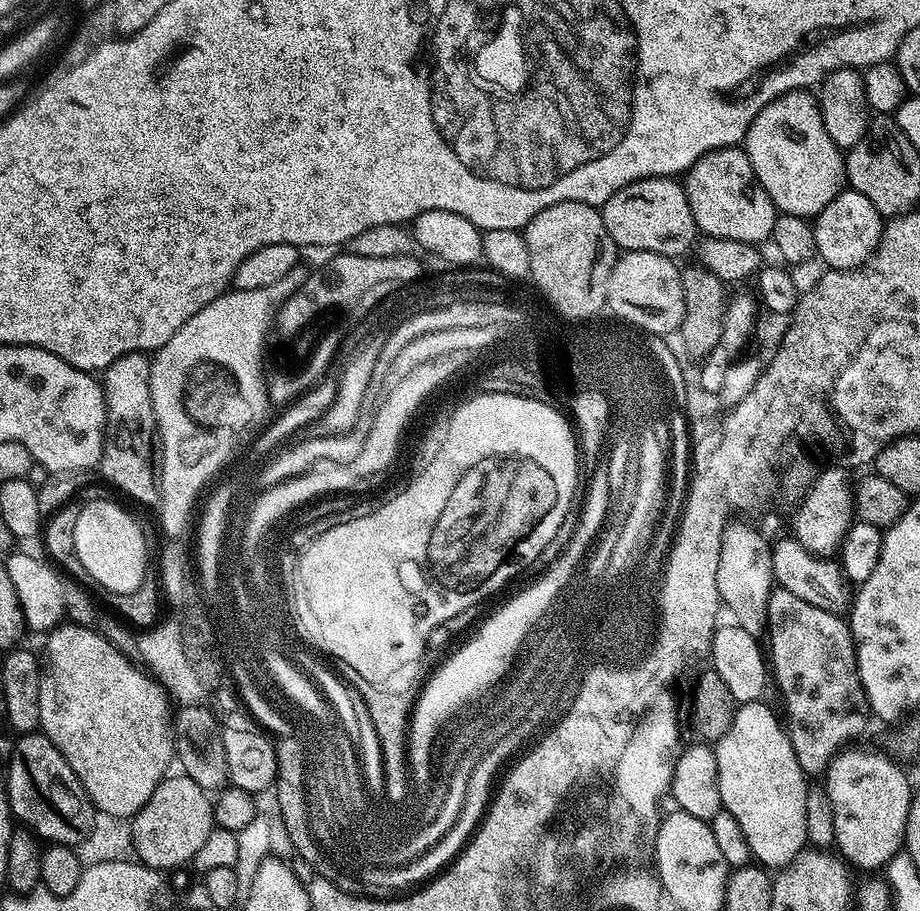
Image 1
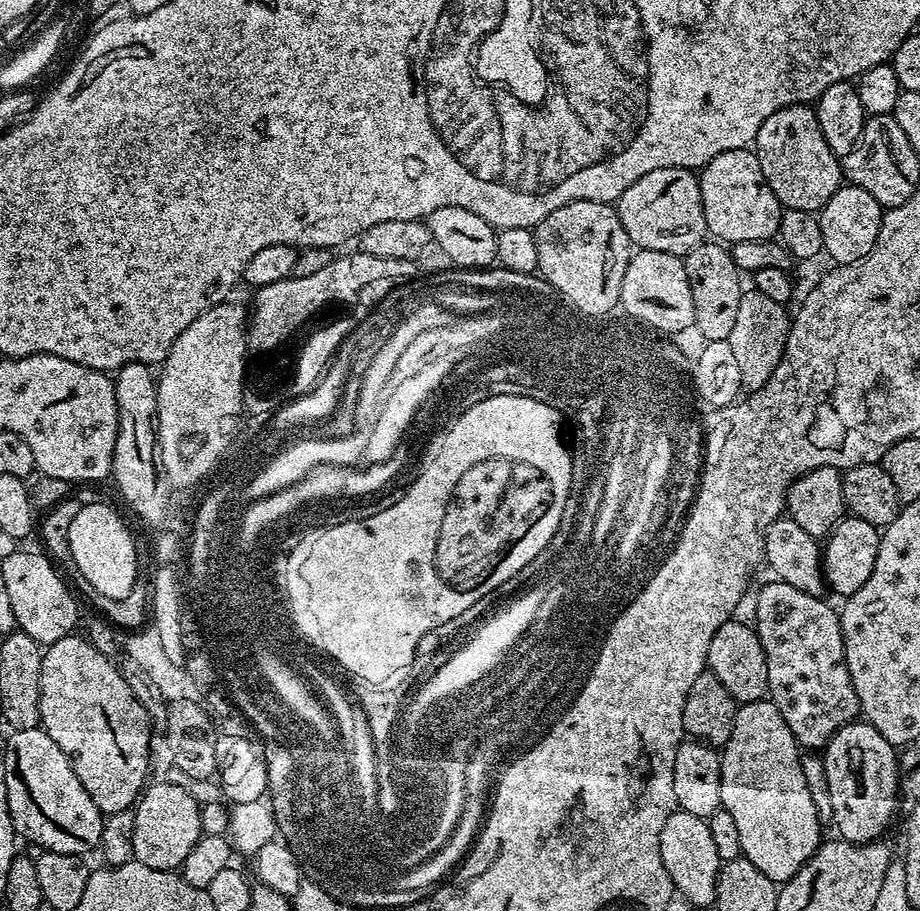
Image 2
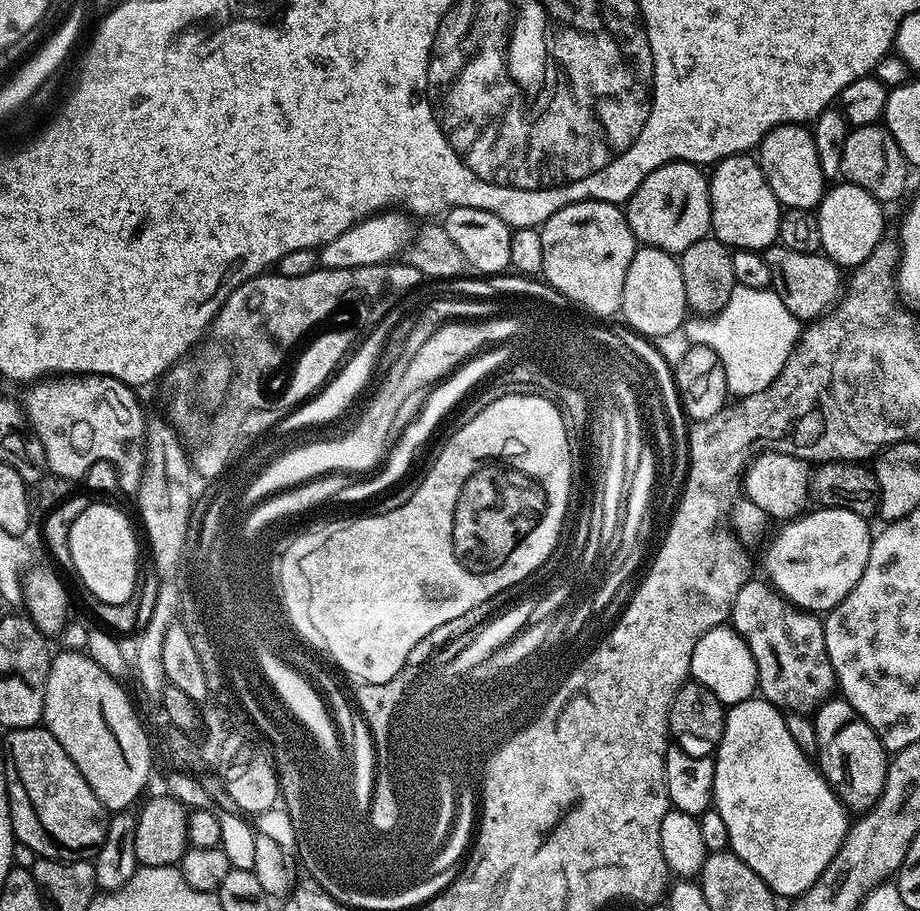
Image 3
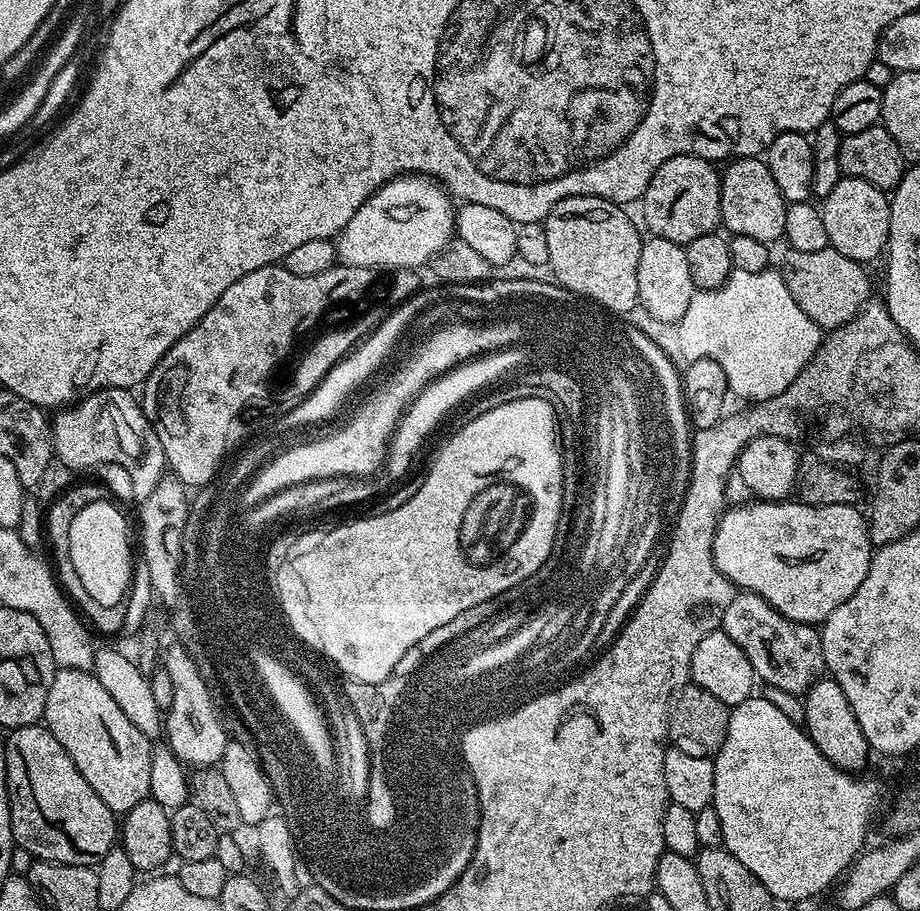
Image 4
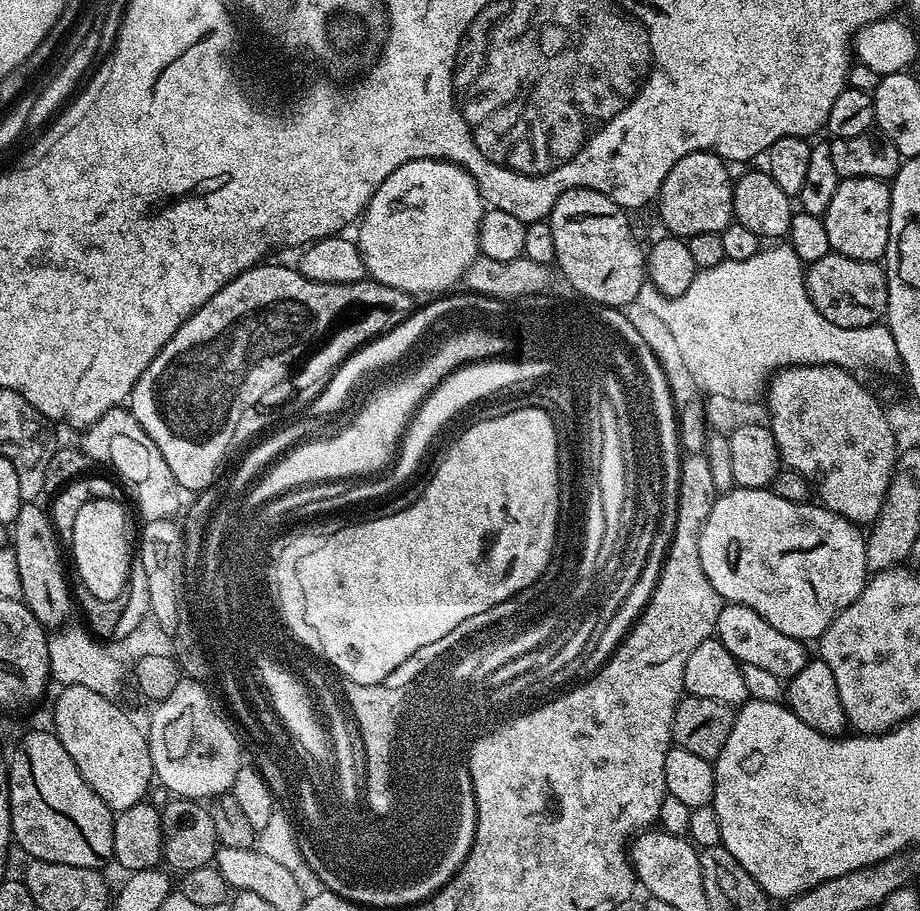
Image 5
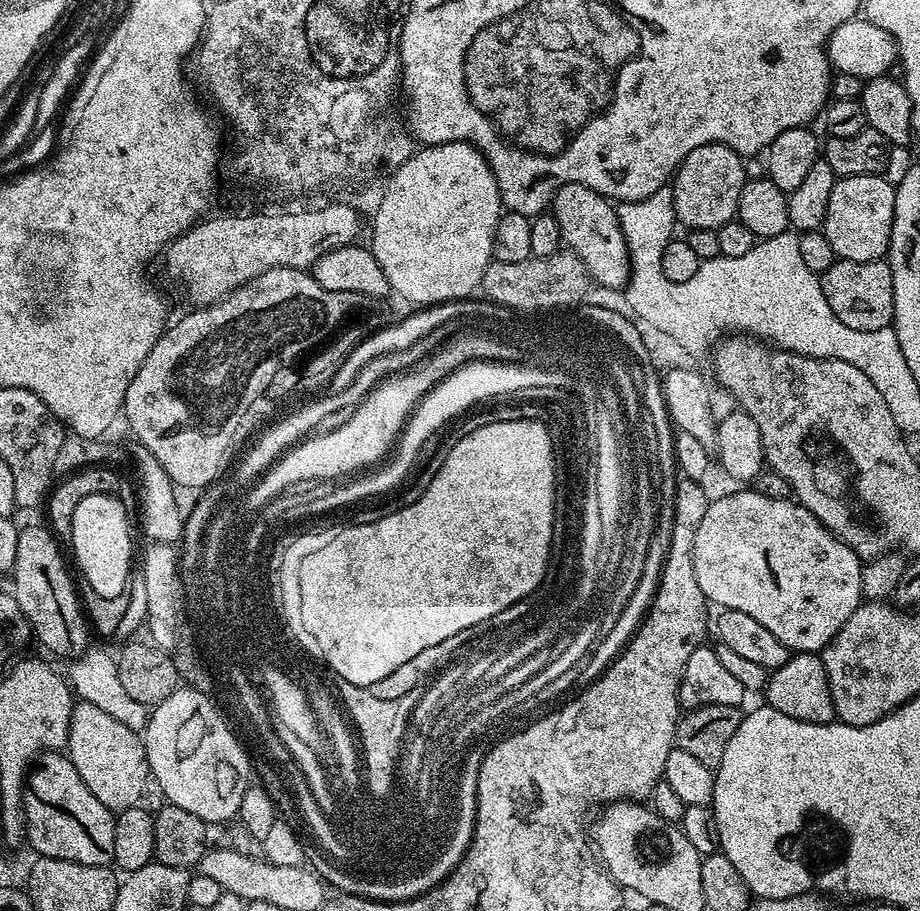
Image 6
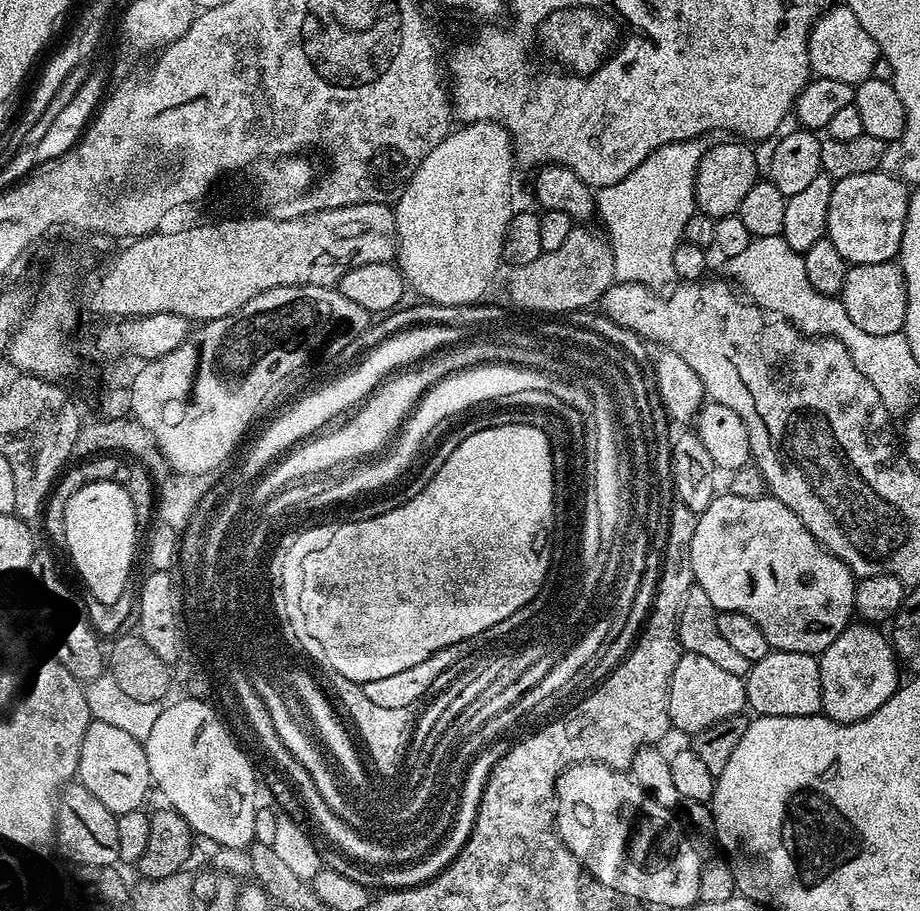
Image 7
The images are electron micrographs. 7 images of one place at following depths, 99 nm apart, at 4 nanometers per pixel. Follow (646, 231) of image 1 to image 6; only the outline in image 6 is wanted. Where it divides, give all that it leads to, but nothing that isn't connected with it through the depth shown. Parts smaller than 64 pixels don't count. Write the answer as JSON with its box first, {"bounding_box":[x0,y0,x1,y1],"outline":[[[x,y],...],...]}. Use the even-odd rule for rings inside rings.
{"bounding_box":[670,144,746,229],"outline":[[[703,144],[698,150],[690,150],[688,157],[680,163],[670,184],[672,206],[675,219],[685,224],[685,229],[720,228],[726,222],[737,219],[738,198],[742,198],[742,190],[746,183],[745,161],[739,152],[727,148],[725,144]]]}

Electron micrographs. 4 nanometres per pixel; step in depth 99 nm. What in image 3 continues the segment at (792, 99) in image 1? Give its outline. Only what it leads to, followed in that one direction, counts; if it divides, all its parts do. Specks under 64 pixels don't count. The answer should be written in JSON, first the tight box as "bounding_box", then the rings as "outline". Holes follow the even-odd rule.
{"bounding_box":[758,124,826,209],"outline":[[[779,124],[771,128],[758,145],[758,159],[770,190],[784,208],[815,209],[819,205],[826,191],[826,177],[812,133],[805,125]]]}

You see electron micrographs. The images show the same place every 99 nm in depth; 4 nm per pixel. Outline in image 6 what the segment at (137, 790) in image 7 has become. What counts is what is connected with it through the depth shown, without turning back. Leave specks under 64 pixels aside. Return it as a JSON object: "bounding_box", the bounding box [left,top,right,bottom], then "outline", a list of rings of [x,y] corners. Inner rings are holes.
{"bounding_box":[66,702,150,810],"outline":[[[87,702],[73,707],[66,752],[78,774],[82,774],[82,782],[86,782],[86,786],[90,786],[92,793],[108,808],[123,810],[141,803],[140,795],[150,783],[145,747],[135,731],[111,717],[106,710]]]}

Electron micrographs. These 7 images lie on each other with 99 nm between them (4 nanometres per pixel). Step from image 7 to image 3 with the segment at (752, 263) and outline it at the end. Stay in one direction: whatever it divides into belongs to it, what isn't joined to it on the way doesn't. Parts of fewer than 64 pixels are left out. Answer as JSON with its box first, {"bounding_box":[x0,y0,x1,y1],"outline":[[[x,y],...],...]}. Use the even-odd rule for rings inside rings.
{"bounding_box":[684,285,801,386],"outline":[[[737,285],[730,302],[713,317],[692,318],[685,323],[684,334],[694,344],[714,349],[722,360],[731,385],[763,386],[773,381],[789,360],[789,354],[800,338],[801,321],[792,315],[773,289],[754,290]]]}

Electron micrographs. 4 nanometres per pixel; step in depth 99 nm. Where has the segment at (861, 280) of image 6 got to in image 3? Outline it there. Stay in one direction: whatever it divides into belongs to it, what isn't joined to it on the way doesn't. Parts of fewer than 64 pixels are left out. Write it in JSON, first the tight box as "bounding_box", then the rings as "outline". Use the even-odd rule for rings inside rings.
{"bounding_box":[766,242,842,322],"outline":[[[777,242],[767,249],[766,259],[768,265],[772,267],[772,274],[778,285],[782,302],[799,321],[811,322],[817,316],[824,315],[837,303],[842,292],[842,276],[840,280],[842,272],[827,256],[820,252],[798,254],[798,250],[790,250]]]}

